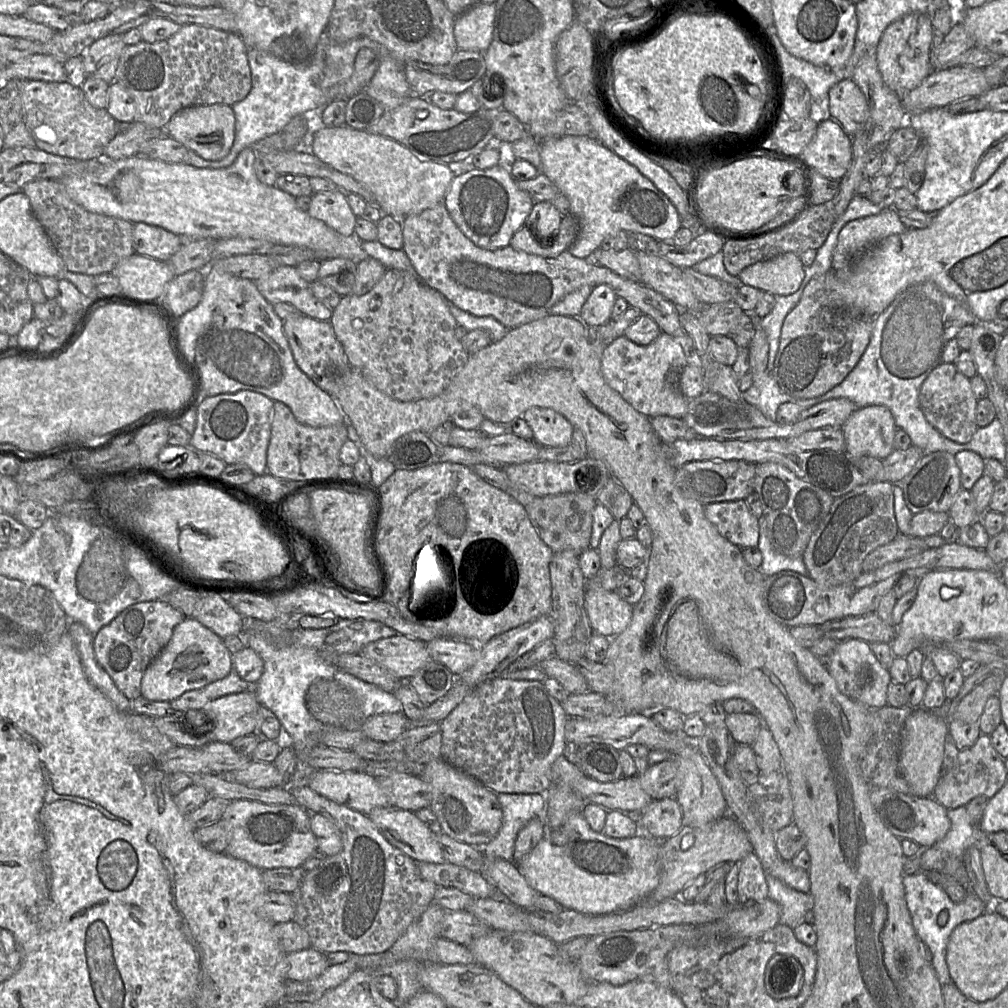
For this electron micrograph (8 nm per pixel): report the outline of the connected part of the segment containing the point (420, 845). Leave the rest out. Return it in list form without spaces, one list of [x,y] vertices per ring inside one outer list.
[[[380,807],[373,809],[368,817],[392,846],[416,862],[446,862],[436,835],[414,812]]]

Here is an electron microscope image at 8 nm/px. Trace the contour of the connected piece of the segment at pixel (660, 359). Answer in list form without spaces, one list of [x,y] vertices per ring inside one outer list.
[[[663,332],[648,345],[638,345],[620,336],[605,345],[601,359],[601,371],[608,385],[635,410],[650,418],[682,418],[686,414],[689,399],[683,395],[679,386],[681,373],[686,365],[679,339]]]

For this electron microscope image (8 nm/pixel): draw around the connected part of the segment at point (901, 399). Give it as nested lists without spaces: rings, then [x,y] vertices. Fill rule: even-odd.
[[[855,194],[845,213],[833,225],[826,241],[817,250],[814,262],[804,266],[805,277],[799,289],[790,295],[775,295],[775,305],[765,317],[759,318],[759,324],[766,333],[769,343],[767,371],[755,375],[752,386],[742,392],[743,399],[759,408],[770,420],[776,421],[777,409],[782,403],[798,404],[804,409],[823,401],[847,398],[858,407],[883,405],[890,409],[896,426],[903,429],[911,438],[912,445],[919,447],[924,454],[946,451],[953,455],[962,450],[978,453],[983,459],[994,458],[1004,463],[1006,459],[1006,441],[1003,427],[998,418],[985,426],[977,428],[968,443],[958,443],[940,433],[926,419],[919,403],[919,391],[923,381],[943,362],[944,350],[951,339],[956,338],[959,330],[966,325],[974,325],[979,320],[966,306],[945,293],[930,281],[915,283],[902,290],[892,303],[873,319],[870,341],[860,360],[846,378],[827,393],[808,399],[795,398],[783,392],[772,376],[773,364],[780,345],[783,322],[787,314],[797,305],[809,281],[832,269],[833,251],[838,235],[846,223],[851,220],[876,215],[882,205],[871,202],[868,198]]]

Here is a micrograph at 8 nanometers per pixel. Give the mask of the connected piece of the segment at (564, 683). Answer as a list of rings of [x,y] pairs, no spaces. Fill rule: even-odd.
[[[555,655],[538,663],[540,668],[549,678],[553,678],[569,694],[583,694],[589,691],[589,686],[580,671],[574,664],[565,662]]]

